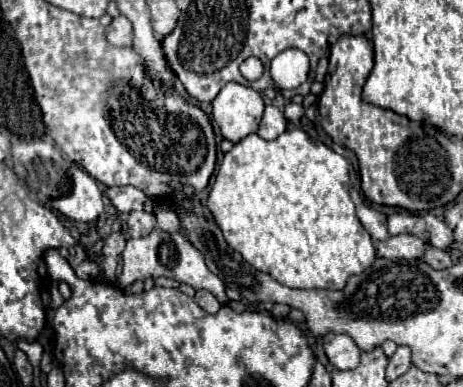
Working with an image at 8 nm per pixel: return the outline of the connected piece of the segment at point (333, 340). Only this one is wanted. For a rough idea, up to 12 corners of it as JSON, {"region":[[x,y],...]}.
{"region":[[327,333],[323,347],[337,369],[353,369],[361,349],[347,333]]}

